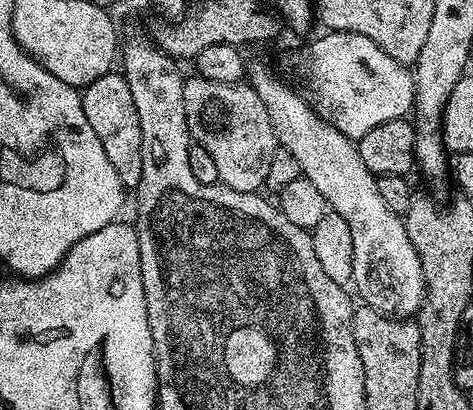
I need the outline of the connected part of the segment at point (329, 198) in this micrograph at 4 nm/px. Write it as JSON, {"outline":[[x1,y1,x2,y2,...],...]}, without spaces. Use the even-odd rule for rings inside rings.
{"outline":[[248,64,247,82,259,95,259,101,263,101,263,109,267,109,278,147,287,149,287,153,295,157,298,172,323,193,326,208,347,221,353,250,351,287,355,295,357,290,356,298,394,319,416,316,425,296,419,255,411,245,411,237,407,237,404,218,391,213,383,202,376,178,371,169,363,165,356,142,320,119,296,90,293,92,291,88,276,83,259,64]]}

